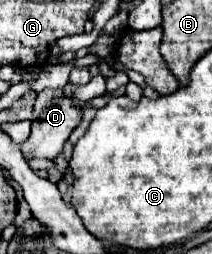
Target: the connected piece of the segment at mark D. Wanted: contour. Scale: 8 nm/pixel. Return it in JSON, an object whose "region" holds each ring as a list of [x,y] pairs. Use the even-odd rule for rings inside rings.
{"region":[[[51,88],[41,90],[37,94],[37,102],[35,102],[35,110],[33,110],[31,136],[21,144],[25,160],[29,160],[29,158],[53,160],[61,152],[63,144],[69,140],[71,132],[79,126],[81,118],[83,118],[83,110],[75,104],[73,96],[63,96],[61,88],[57,88],[57,90],[51,90]]]}

